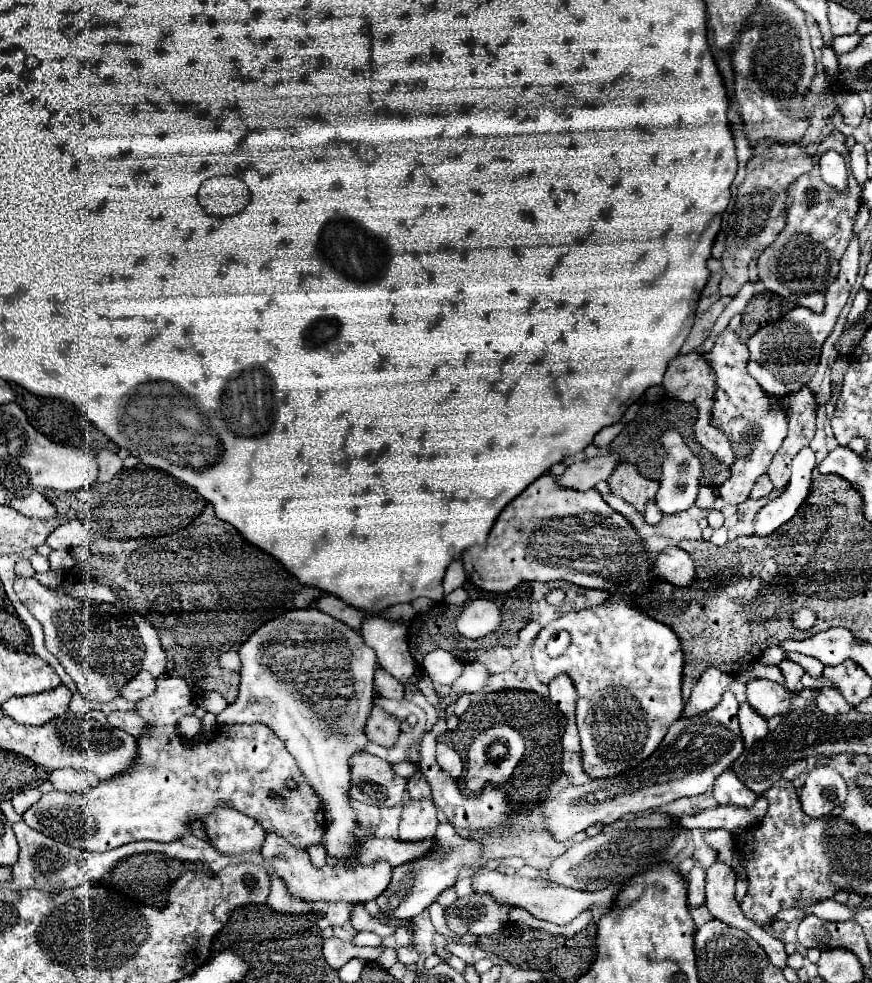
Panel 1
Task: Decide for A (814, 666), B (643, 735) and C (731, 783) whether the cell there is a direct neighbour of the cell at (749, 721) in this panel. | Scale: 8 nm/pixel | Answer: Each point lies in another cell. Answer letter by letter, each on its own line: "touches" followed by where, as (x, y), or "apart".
A: apart
B: apart
C: apart

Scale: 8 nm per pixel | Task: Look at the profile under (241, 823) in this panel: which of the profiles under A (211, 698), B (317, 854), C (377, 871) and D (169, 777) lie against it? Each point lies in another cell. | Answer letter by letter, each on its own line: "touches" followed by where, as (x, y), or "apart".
A: apart
B: apart
C: touches (263, 840)
D: touches (240, 812)

